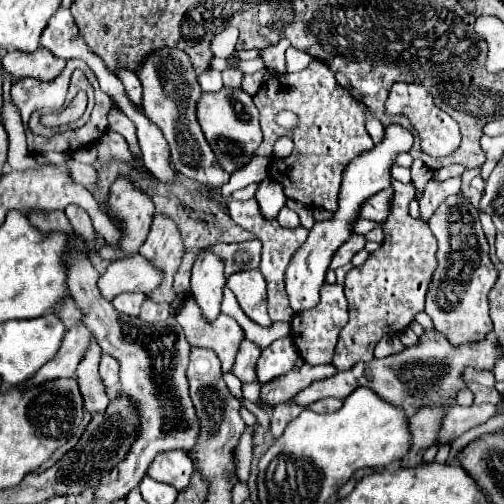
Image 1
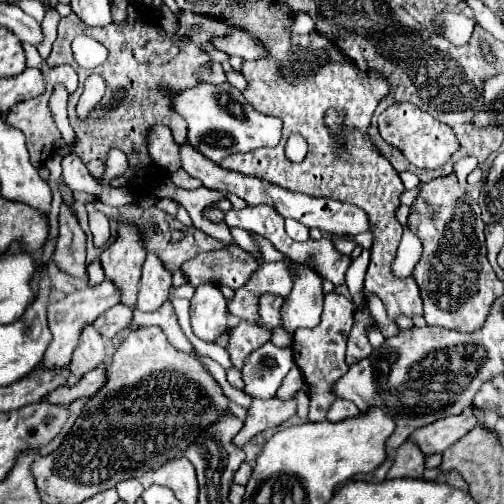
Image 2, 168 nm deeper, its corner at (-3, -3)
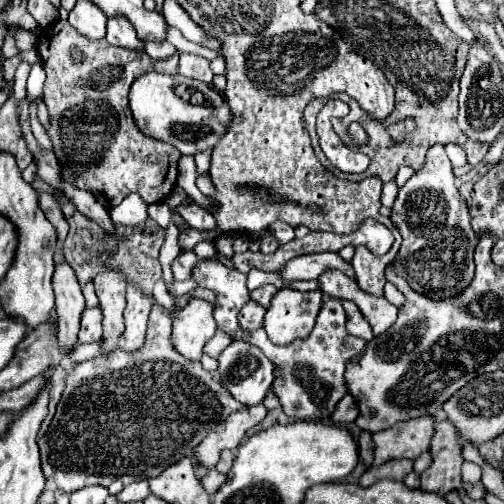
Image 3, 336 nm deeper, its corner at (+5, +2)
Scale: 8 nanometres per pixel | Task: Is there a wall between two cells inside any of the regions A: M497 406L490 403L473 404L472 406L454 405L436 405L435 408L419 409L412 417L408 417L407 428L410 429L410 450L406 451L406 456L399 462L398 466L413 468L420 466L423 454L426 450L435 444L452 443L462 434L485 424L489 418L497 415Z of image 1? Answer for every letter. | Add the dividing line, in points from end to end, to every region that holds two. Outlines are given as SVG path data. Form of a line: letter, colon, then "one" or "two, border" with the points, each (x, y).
A: two, border (450, 405), (441, 419), (437, 435), (438, 443)

